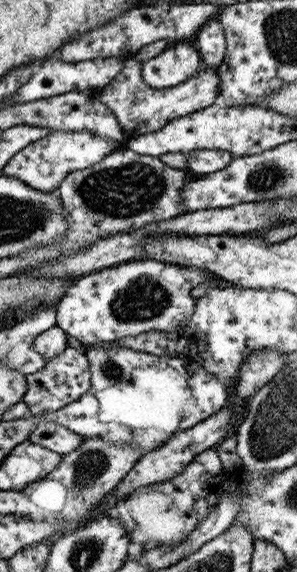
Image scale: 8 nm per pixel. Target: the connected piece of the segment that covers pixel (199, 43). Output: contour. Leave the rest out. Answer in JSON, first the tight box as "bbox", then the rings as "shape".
{"bbox":[192,18,226,66],"shape":[[[218,18],[210,20],[198,31],[192,42],[196,51],[201,55],[203,64],[218,66],[226,57],[226,40]]]}

